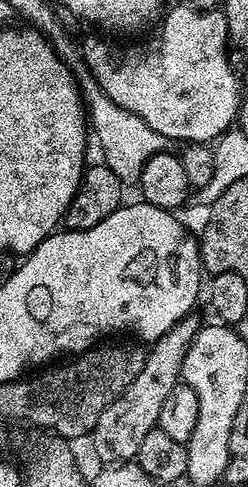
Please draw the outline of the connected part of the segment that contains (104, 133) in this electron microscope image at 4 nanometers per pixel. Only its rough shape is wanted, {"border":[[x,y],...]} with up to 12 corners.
{"border":[[81,77],[103,163],[126,186],[170,142]]}

